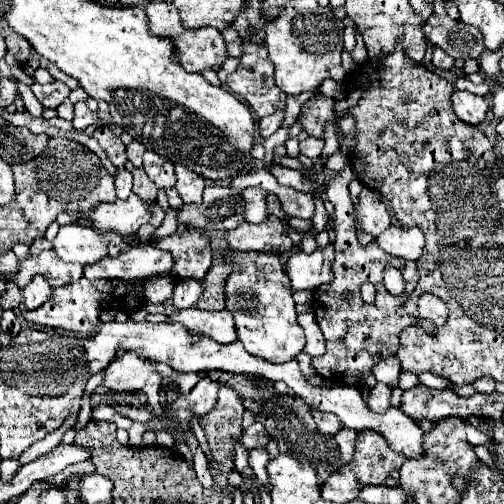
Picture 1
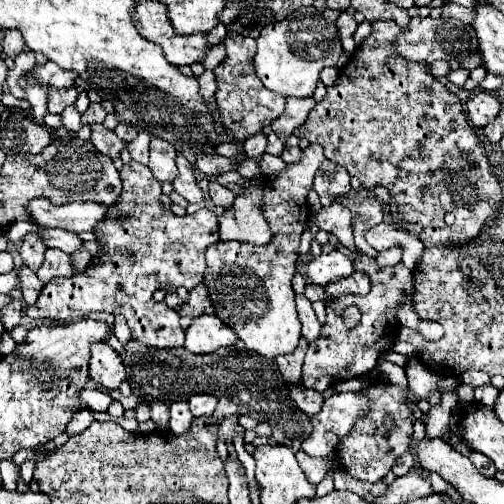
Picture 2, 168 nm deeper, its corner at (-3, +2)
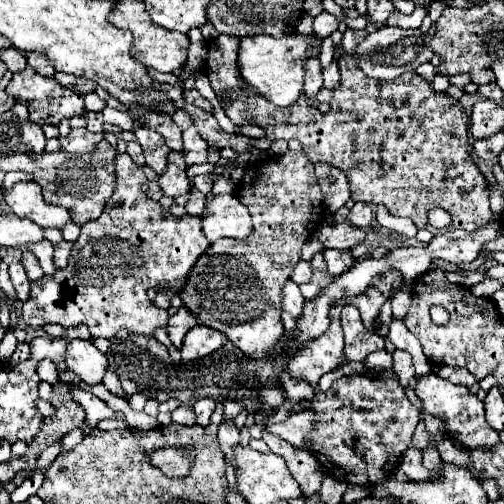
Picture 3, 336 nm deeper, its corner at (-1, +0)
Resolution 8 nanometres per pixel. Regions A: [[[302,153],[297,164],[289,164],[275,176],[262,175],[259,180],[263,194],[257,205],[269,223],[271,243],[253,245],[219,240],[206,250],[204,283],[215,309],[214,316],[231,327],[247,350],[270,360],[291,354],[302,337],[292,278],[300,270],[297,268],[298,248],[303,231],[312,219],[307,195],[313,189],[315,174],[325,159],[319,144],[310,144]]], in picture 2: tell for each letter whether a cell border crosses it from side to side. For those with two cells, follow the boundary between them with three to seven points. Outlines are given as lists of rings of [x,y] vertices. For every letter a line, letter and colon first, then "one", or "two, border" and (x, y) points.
A: one

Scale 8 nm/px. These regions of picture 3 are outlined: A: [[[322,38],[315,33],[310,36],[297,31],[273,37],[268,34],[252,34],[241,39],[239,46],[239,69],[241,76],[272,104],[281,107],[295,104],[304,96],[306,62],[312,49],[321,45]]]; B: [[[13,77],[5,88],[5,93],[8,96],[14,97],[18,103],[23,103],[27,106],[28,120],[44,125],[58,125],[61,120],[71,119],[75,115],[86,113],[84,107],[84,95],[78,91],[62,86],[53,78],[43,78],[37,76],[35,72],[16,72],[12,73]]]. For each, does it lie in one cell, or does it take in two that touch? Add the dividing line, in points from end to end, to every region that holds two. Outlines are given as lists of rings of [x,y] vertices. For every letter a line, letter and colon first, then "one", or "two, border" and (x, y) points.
A: one
B: one

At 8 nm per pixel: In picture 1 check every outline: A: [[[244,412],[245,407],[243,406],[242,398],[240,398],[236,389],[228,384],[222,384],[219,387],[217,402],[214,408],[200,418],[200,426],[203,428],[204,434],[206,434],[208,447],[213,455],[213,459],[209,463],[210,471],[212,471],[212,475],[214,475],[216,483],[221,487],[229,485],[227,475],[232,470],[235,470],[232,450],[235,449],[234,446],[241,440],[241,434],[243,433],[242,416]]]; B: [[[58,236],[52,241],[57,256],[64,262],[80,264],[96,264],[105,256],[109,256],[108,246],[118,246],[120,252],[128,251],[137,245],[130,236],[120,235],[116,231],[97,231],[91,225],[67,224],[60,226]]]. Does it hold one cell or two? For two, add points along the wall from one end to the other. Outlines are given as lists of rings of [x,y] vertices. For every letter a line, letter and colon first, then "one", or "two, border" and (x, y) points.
A: one
B: one

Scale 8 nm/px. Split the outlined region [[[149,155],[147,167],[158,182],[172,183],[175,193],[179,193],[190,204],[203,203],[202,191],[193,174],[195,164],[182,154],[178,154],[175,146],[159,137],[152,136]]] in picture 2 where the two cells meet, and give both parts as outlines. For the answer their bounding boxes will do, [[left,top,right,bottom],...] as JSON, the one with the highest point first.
[[147,137,178,183],[172,154,204,204]]

